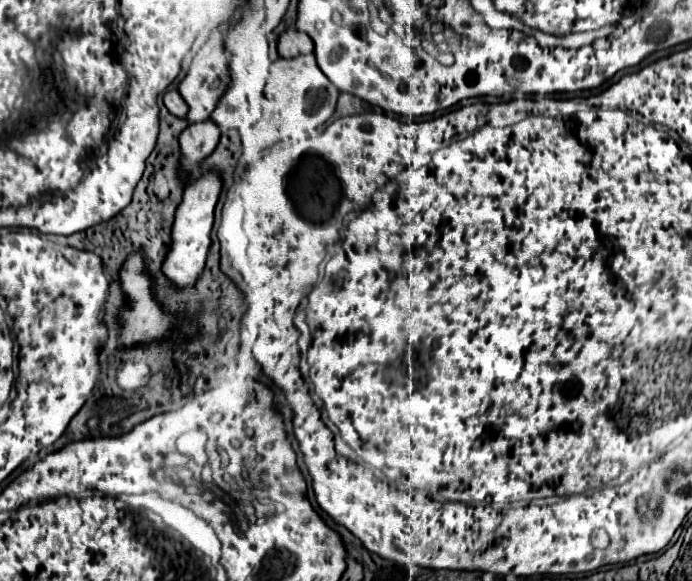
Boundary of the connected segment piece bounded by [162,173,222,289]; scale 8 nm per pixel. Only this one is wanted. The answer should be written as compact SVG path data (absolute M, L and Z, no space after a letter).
M204 173L184 189L184 197L176 209L176 219L172 225L172 245L162 265L162 273L176 289L192 287L200 279L206 267L206 259L210 251L210 231L214 223L214 207L218 203L220 185L222 183L216 173Z

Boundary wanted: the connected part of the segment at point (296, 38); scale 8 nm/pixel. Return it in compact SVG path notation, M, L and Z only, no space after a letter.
M288 29L278 39L278 53L284 59L292 59L298 55L306 55L314 51L314 43L306 33L300 33L296 29Z

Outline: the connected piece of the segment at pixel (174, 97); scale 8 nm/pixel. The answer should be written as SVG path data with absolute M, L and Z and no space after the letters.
M176 89L166 91L166 95L164 95L164 105L166 105L166 109L168 109L172 115L176 115L176 117L184 117L184 115L188 113L188 105L186 105L186 101L182 99L182 95L180 95Z

